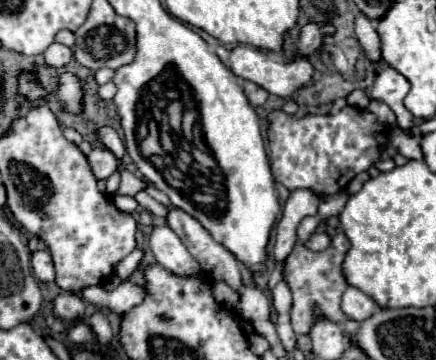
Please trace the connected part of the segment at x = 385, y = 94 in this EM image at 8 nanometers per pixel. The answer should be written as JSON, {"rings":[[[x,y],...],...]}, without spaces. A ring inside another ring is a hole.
{"rings":[[[386,65],[378,77],[376,83],[372,87],[372,99],[378,99],[382,103],[386,103],[398,119],[398,127],[400,129],[410,129],[412,127],[412,113],[404,107],[404,97],[410,91],[410,83],[404,75],[400,75],[396,69],[392,69],[390,65]]]}

